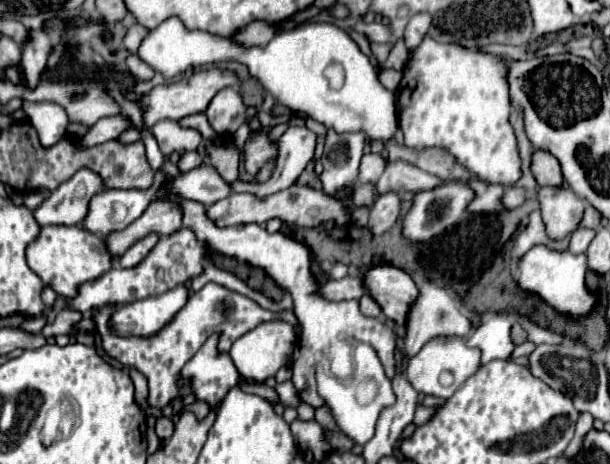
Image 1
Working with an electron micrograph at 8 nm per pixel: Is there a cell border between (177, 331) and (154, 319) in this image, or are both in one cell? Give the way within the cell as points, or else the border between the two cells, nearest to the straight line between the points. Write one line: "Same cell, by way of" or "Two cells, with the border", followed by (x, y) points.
Two cells, with the border (132, 336), (145, 336), (147, 338), (148, 336), (156, 335), (156, 332), (161, 331), (163, 327), (171, 323), (176, 312), (179, 312), (186, 305)

